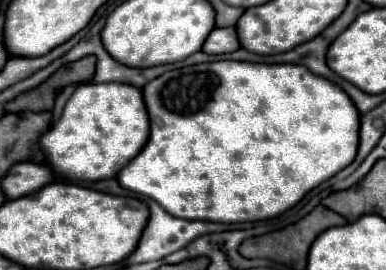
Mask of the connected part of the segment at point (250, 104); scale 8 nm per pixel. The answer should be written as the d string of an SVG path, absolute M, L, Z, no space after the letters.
M215 61L215 63L201 63L193 67L181 67L163 73L161 77L149 81L143 87L143 99L149 113L149 139L141 153L131 159L117 175L117 181L123 189L129 189L137 195L149 197L157 201L169 215L181 219L201 219L201 221L217 221L217 223L245 223L245 221L265 221L281 215L283 211L291 209L295 203L303 199L319 183L333 177L337 171L345 169L353 157L357 155L357 109L353 109L353 101L337 89L325 77L313 75L303 65L263 65L263 63L245 63L245 61Z

